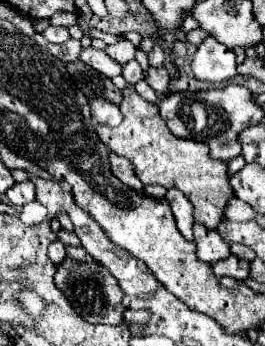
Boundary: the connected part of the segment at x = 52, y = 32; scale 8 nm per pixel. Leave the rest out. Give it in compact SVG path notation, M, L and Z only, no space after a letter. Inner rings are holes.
M48 26L44 32L40 32L48 42L54 42L54 44L62 44L66 40L70 40L70 34L68 30L64 28L56 28L56 26Z

